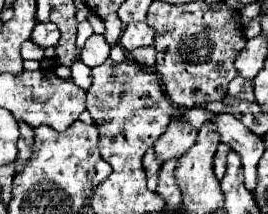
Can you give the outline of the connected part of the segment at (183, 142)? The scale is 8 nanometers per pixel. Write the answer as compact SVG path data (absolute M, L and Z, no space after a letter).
M174 110L166 132L154 144L156 158L160 158L160 162L166 162L170 158L180 158L196 142L194 128L184 126L184 122L176 122L180 114L184 114L184 110Z

